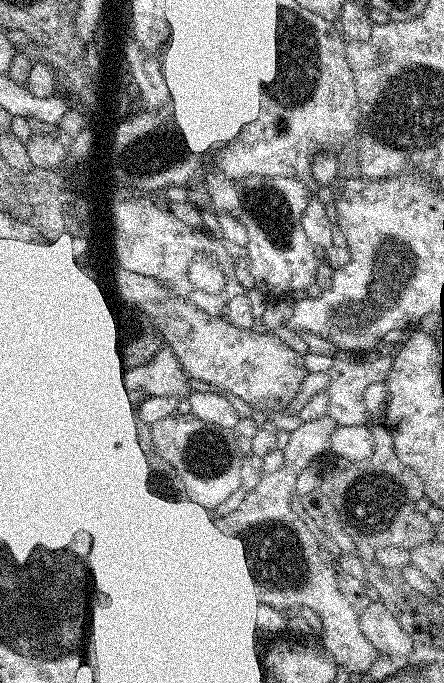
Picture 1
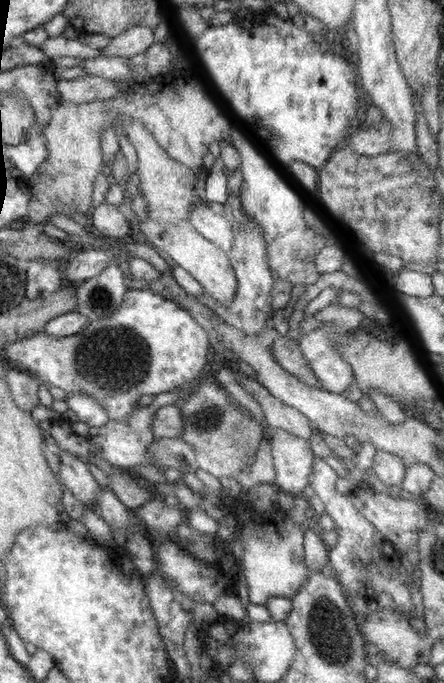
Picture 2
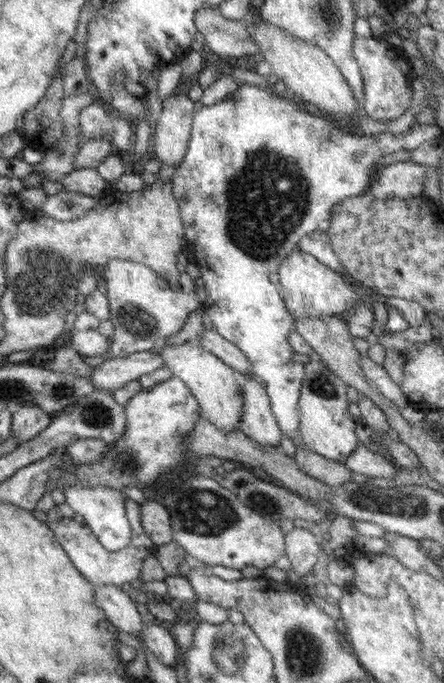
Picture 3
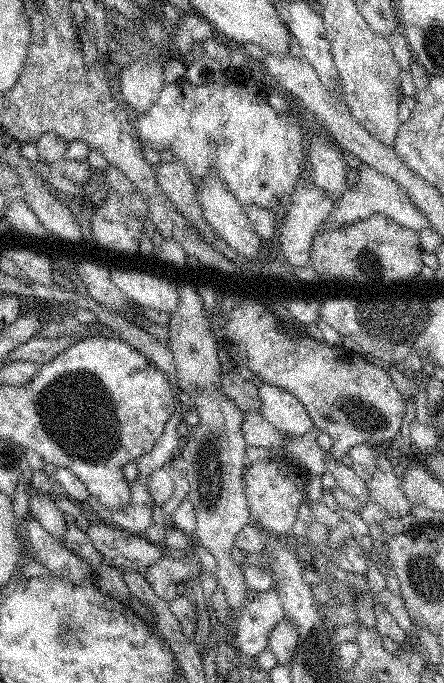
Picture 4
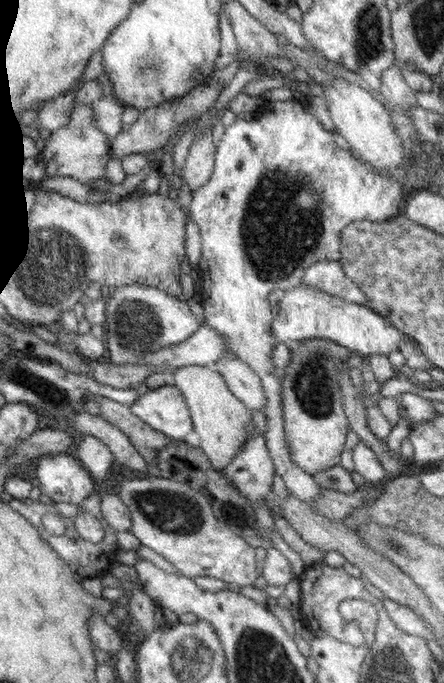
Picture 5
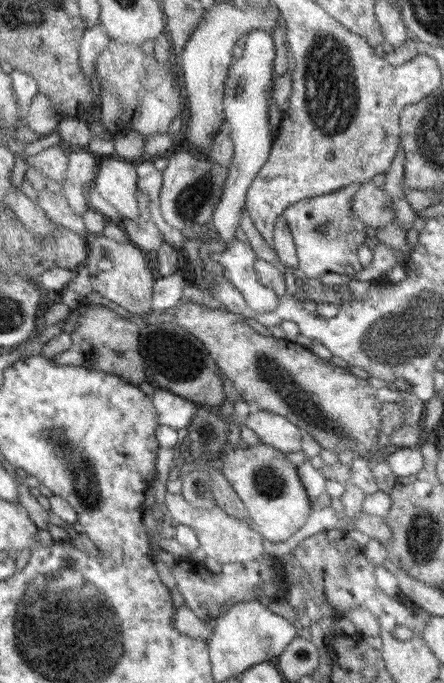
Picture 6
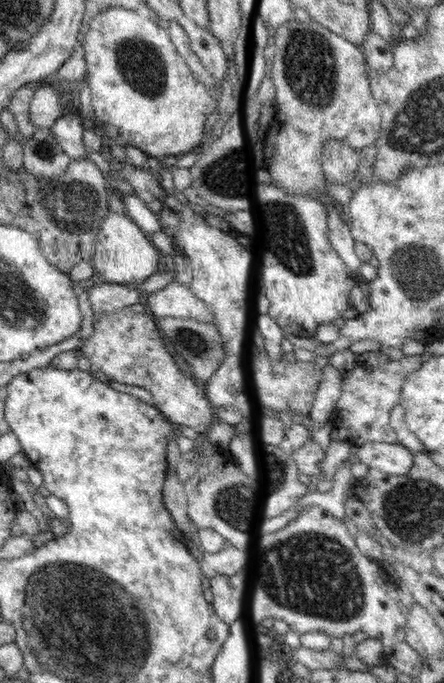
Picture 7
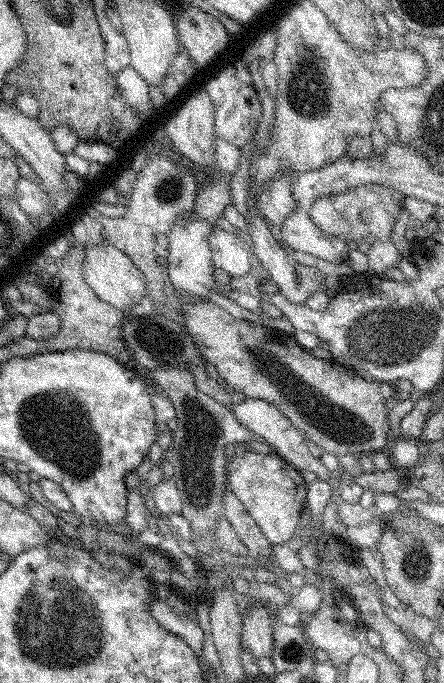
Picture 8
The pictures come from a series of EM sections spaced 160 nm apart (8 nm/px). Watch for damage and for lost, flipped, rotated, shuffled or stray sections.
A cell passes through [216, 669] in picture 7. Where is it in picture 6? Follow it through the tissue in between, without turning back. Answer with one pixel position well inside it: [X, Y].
[248, 634]

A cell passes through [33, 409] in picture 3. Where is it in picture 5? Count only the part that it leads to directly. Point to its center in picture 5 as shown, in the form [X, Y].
[15, 422]

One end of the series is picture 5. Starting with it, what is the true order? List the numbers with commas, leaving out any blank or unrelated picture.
5, 3, 2, 4, 8, 6, 1, 7

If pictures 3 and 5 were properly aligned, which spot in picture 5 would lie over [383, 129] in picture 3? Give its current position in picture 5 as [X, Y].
[405, 160]

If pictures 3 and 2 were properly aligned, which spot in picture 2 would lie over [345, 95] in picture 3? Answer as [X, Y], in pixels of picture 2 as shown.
[365, 37]

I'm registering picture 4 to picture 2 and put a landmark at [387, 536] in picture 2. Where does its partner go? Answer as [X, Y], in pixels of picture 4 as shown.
[371, 572]

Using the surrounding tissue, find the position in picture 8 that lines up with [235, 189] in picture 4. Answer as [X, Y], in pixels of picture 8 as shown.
[219, 144]

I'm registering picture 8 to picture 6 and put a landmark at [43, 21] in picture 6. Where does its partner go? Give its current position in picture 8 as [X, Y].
[58, 35]

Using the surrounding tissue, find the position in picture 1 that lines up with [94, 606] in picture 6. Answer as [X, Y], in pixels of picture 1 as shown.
[64, 578]

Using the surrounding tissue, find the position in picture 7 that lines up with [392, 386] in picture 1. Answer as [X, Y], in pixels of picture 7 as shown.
[423, 401]

